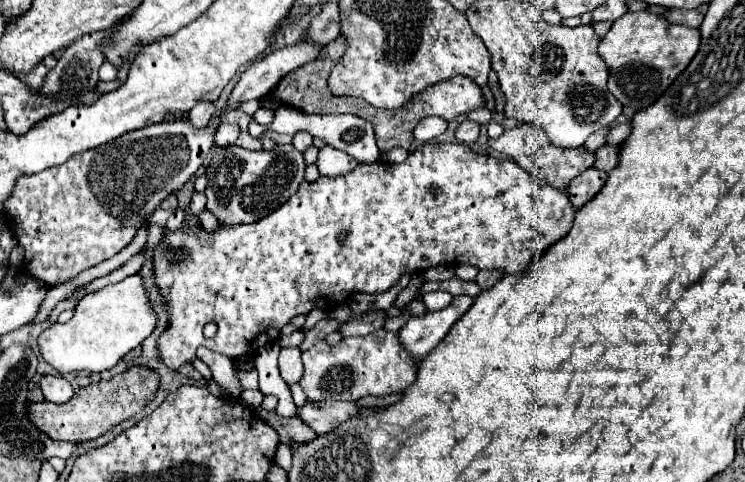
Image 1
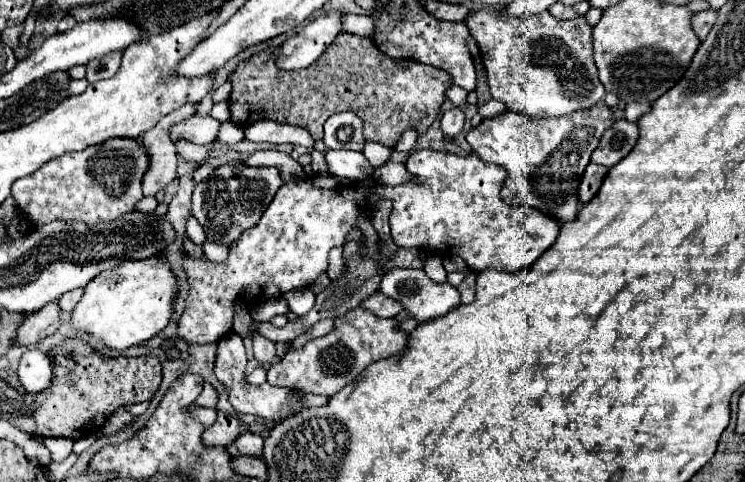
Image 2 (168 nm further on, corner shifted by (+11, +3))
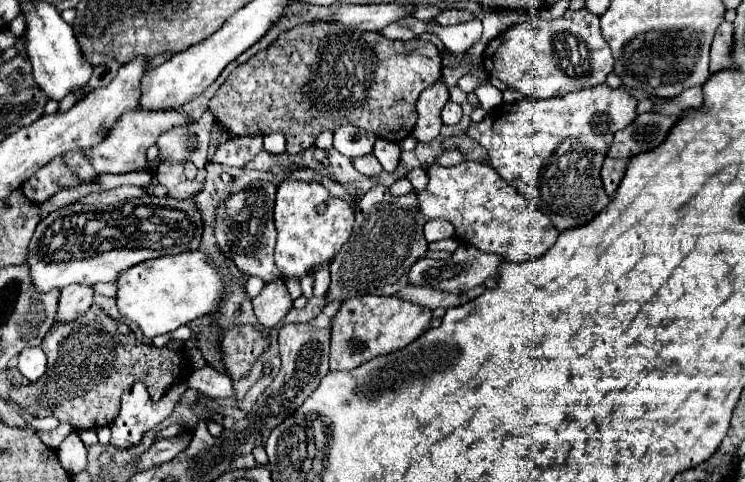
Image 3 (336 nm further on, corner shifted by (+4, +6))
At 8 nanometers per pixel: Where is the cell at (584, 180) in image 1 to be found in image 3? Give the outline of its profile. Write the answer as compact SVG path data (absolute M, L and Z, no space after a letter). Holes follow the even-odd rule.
M610 157L604 159L600 175L602 175L602 185L604 185L604 191L608 193L608 197L614 195L616 187L620 185L620 181L624 177L624 171L626 171L626 161L610 159Z

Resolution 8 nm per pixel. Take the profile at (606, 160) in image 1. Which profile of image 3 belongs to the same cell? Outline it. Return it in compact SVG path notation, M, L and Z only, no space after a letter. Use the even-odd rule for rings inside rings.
M644 113L638 115L632 125L618 131L612 139L612 145L608 149L608 157L616 159L630 159L632 155L650 151L658 147L664 141L664 135L672 127L672 121L678 117L666 117L656 113Z

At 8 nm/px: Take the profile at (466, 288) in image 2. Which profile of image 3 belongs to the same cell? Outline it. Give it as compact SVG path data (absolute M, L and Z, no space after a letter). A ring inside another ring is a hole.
M408 285L408 287L400 289L394 295L404 299L404 301L412 301L416 305L428 307L428 309L436 309L436 307L450 309L450 307L458 307L458 305L464 305L464 303L476 299L478 295L482 295L484 289L486 289L484 285L478 285L472 291L456 295L456 293L444 293L444 291L438 291L438 289L432 289L432 287L414 287L414 285Z

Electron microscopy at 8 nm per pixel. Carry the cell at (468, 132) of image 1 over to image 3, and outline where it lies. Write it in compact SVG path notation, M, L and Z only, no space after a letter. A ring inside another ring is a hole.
M448 101L444 105L444 109L442 109L442 119L444 119L446 125L456 125L462 119L462 107L452 103L452 101Z

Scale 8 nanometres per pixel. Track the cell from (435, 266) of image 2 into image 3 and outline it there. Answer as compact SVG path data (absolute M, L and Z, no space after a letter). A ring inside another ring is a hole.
M442 239L442 241L430 243L428 247L430 247L432 251L450 251L450 253L454 253L454 251L460 247L460 241L458 241L458 239Z

